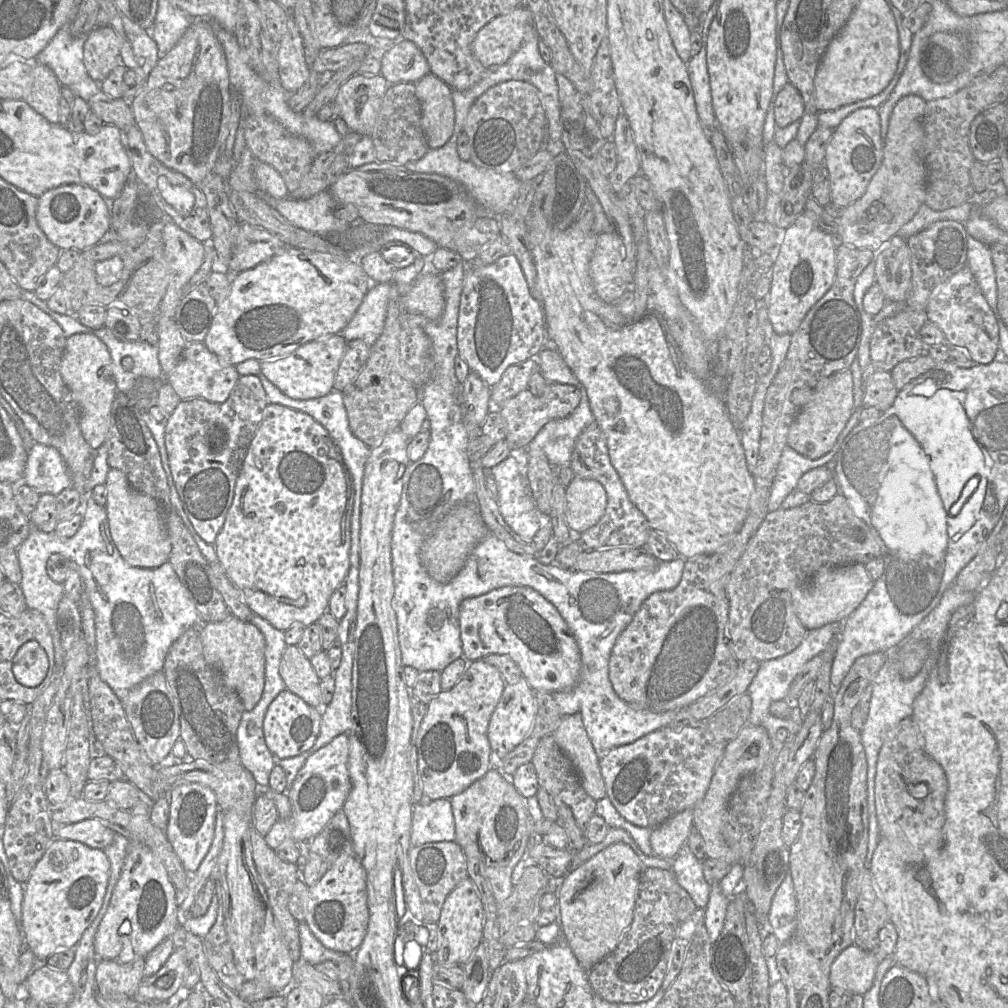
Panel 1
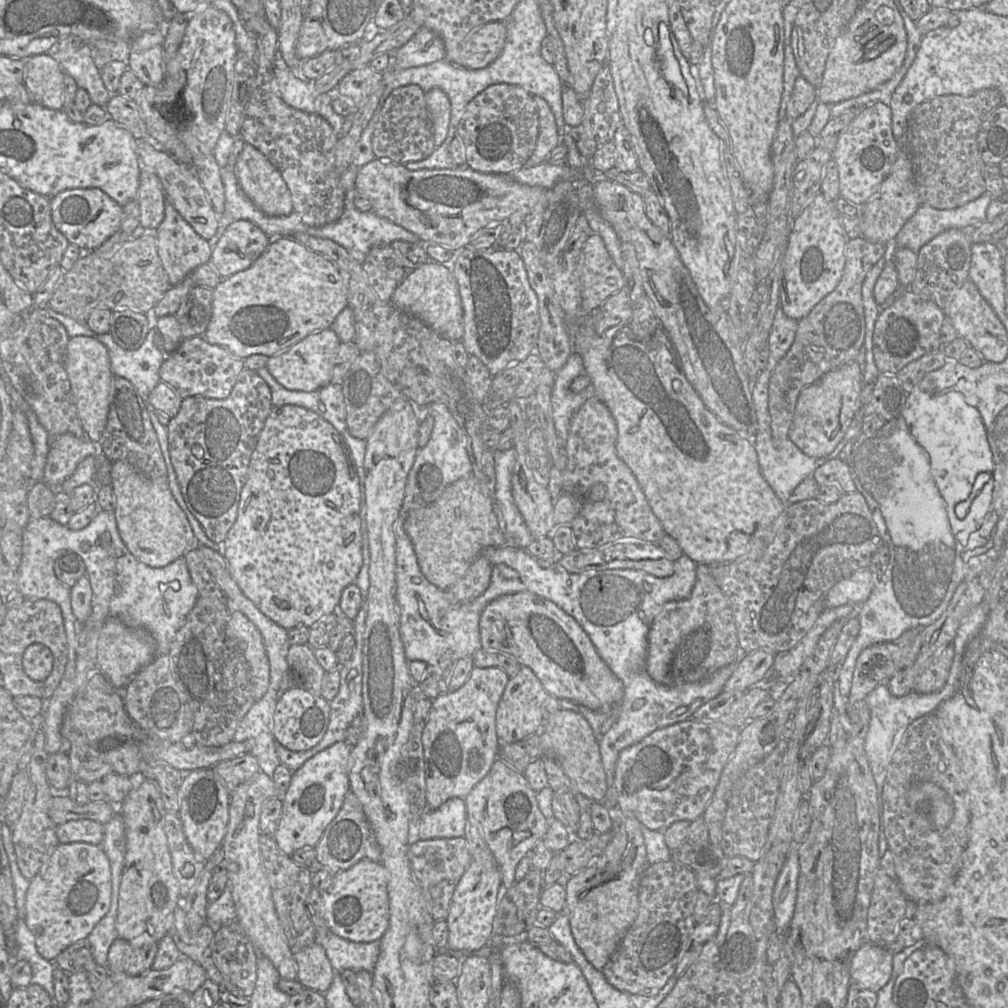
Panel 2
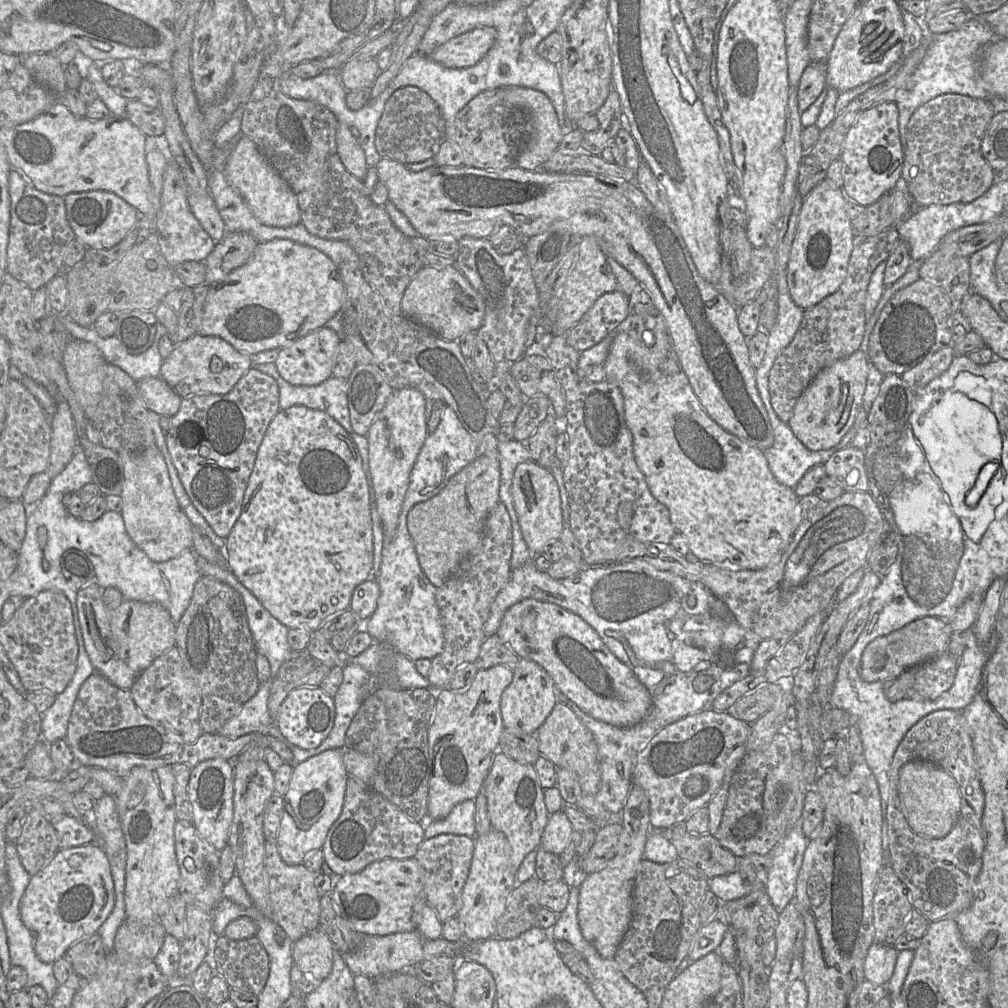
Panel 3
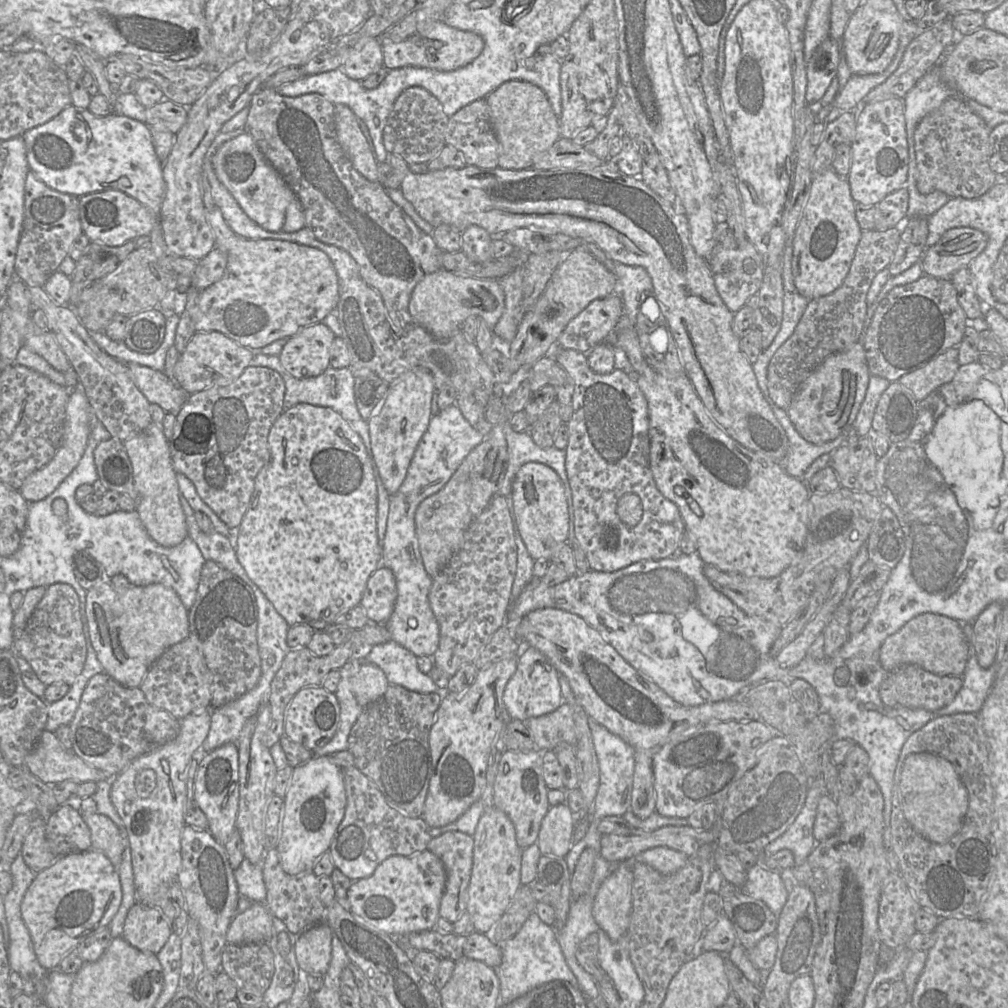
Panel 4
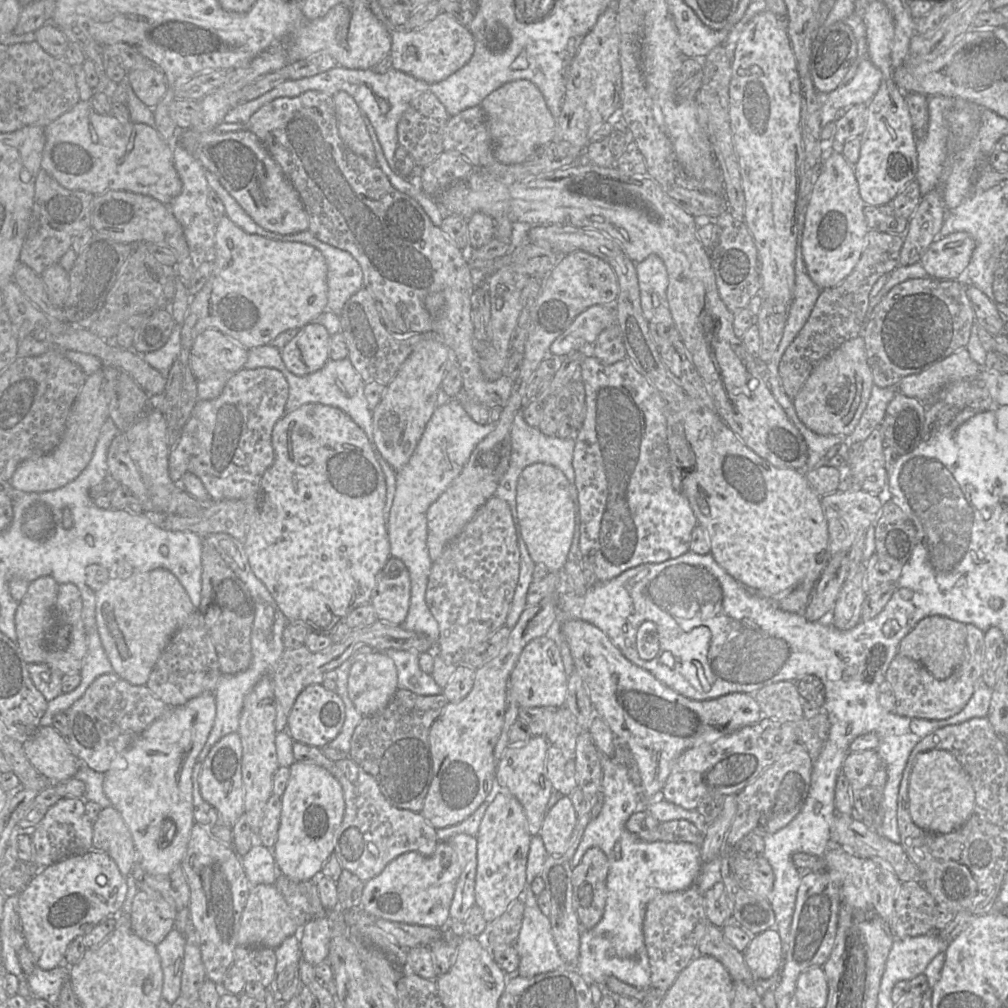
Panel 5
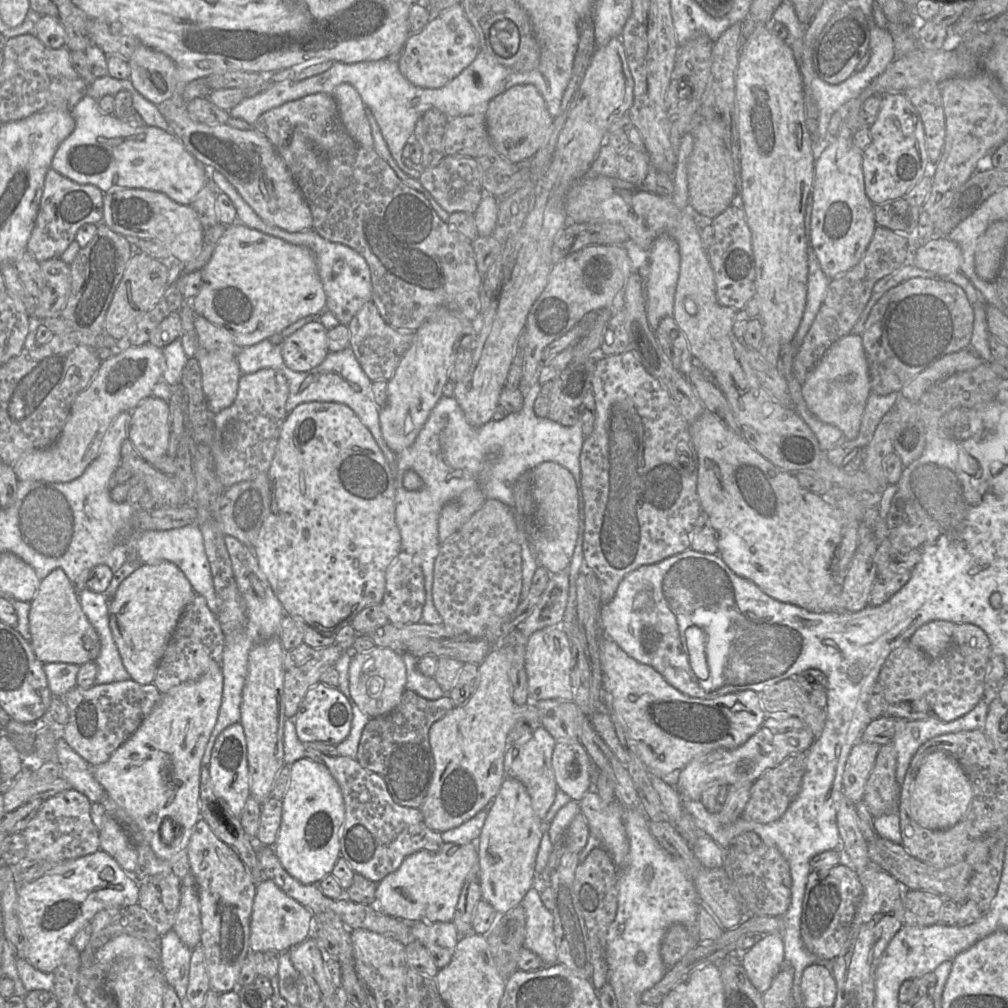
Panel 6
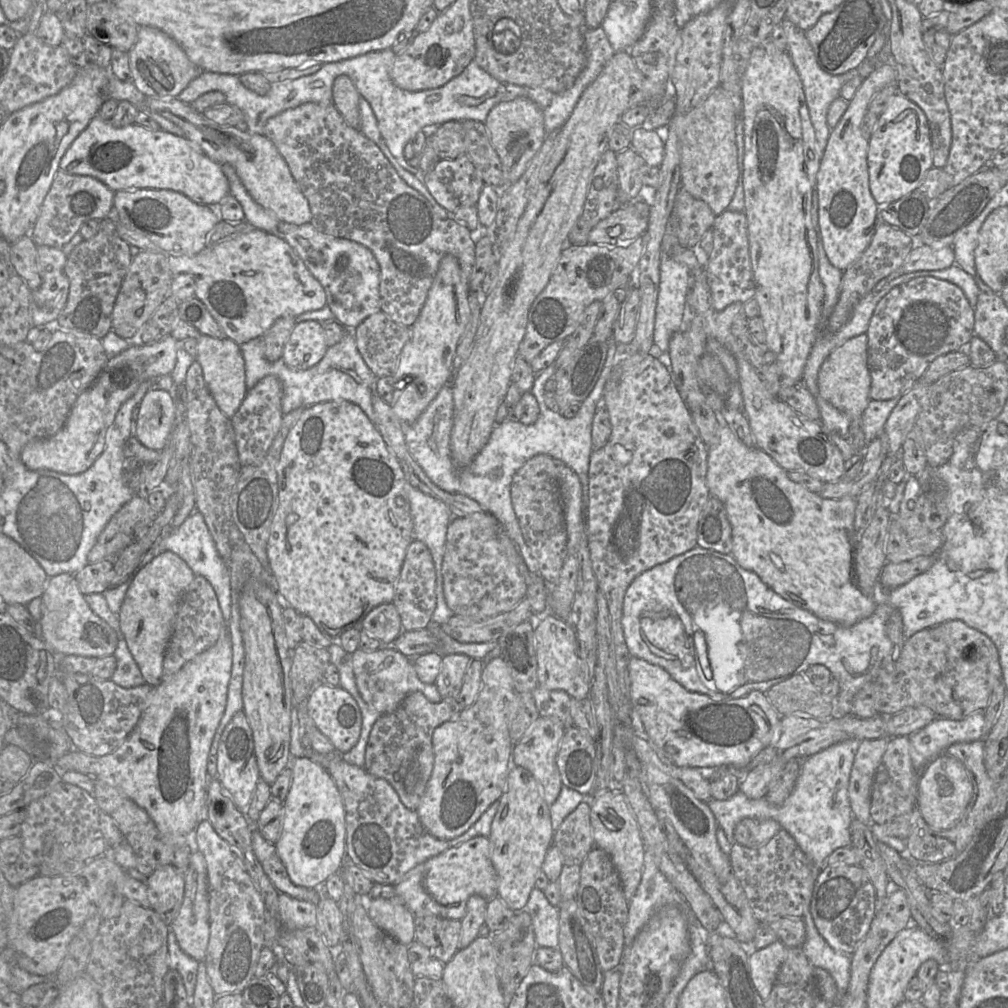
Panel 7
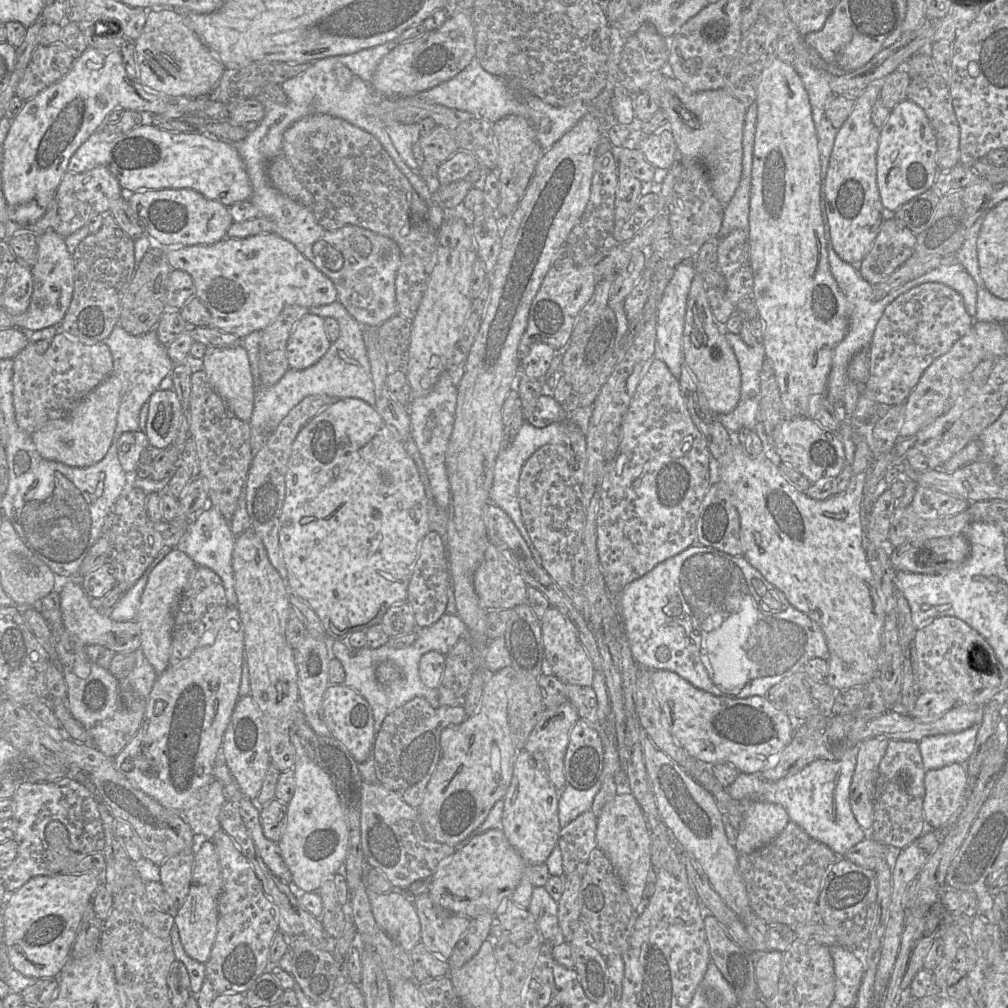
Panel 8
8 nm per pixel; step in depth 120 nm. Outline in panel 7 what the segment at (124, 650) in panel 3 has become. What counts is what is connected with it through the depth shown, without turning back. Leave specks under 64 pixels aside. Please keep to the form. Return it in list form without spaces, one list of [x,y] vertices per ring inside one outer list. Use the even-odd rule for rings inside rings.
[[[164,551],[136,575],[126,592],[118,614],[120,630],[145,684],[156,687],[163,681],[163,660],[178,607],[194,578],[195,574],[184,560],[171,551]]]

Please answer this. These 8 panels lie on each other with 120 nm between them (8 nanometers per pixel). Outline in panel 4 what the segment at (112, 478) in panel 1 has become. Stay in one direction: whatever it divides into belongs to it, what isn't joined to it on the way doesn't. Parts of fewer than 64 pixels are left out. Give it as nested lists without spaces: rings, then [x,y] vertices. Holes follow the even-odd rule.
[[[152,422],[147,429],[123,443],[132,464],[138,493],[135,511],[149,536],[161,546],[170,548],[179,545],[189,533],[168,442],[163,433],[163,424],[158,426]]]

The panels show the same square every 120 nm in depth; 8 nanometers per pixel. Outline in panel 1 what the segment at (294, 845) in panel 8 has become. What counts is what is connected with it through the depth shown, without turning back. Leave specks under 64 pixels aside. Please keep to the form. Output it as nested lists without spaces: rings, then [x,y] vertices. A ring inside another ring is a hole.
[[[344,733],[308,757],[287,790],[292,805],[290,816],[287,819],[279,819],[264,837],[272,849],[275,850],[285,839],[308,843],[343,808],[351,790],[349,752],[349,737],[347,733]]]

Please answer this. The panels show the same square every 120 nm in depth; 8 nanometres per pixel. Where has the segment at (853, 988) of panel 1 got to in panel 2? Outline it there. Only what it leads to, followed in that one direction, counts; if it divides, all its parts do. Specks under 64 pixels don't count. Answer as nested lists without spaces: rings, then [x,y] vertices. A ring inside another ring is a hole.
[[[865,943],[852,956],[851,983],[878,992],[890,979],[893,953],[886,946]]]

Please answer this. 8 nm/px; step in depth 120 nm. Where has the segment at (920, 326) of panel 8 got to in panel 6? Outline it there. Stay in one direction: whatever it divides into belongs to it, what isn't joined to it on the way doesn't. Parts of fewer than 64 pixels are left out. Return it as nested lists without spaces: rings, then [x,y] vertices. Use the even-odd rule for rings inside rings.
[[[911,278],[891,288],[873,306],[861,334],[868,363],[871,392],[887,395],[900,390],[941,357],[970,347],[974,307],[964,290],[944,279]]]

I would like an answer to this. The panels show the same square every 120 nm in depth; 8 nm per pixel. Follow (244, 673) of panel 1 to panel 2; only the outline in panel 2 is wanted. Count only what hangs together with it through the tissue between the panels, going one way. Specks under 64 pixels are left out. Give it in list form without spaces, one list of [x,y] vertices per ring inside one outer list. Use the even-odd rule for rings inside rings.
[[[231,611],[226,636],[243,653],[249,667],[252,696],[255,701],[260,700],[268,689],[270,678],[269,661],[260,632],[241,612]]]

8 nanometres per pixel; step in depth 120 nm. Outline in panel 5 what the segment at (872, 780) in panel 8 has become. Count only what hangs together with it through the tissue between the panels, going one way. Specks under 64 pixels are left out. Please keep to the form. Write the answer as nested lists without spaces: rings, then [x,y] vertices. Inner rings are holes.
[[[876,750],[849,752],[844,759],[842,773],[851,789],[862,790],[870,785],[880,766],[881,760]]]

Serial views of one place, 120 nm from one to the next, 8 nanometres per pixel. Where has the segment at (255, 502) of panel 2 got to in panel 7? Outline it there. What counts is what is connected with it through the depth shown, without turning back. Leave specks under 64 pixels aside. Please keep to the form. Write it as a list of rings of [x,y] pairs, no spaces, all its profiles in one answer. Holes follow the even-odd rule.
[[[328,401],[304,409],[298,422],[287,435],[276,471],[278,507],[270,527],[267,544],[267,556],[275,579],[275,590],[286,605],[294,608],[299,614],[311,618],[320,631],[331,640],[338,640],[340,635],[349,629],[361,630],[365,616],[373,608],[392,602],[406,550],[414,540],[410,503],[405,489],[406,480],[397,458],[387,447],[374,423],[358,405],[349,401]]]

